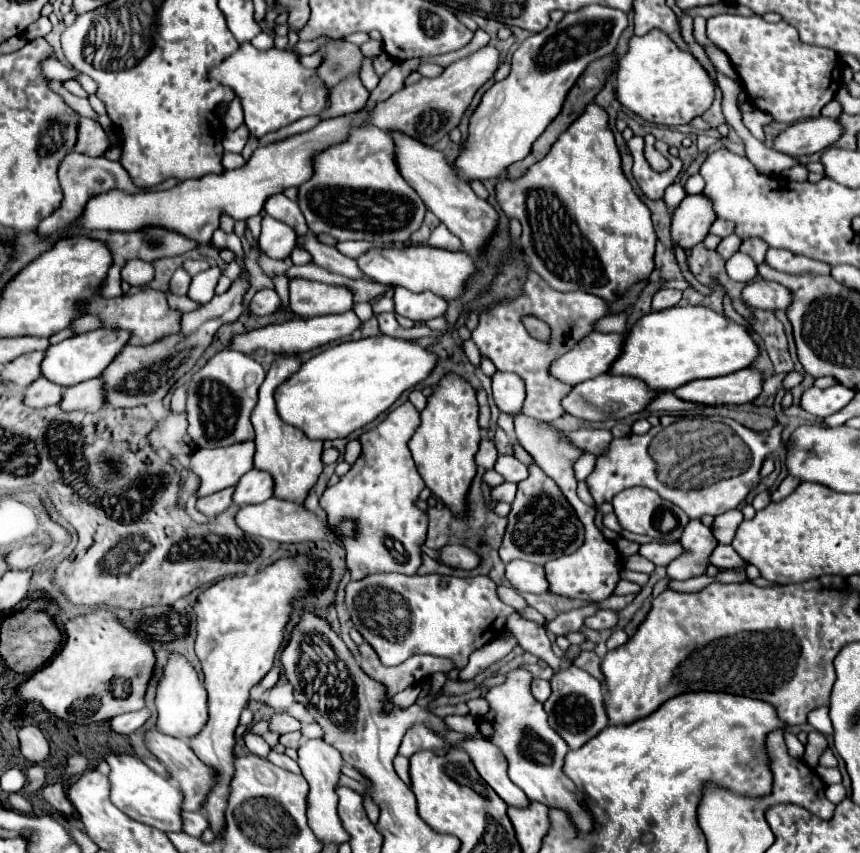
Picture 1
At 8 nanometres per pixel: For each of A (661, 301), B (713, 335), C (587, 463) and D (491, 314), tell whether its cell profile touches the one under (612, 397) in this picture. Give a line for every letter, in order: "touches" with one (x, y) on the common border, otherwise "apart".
A: apart
B: touches (636, 378)
C: apart
D: touches (562, 399)

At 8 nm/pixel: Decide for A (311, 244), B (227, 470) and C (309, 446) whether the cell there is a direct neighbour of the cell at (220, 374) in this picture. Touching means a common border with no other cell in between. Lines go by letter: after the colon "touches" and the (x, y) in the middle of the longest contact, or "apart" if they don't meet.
A: apart
B: touches (225, 446)
C: touches (255, 405)

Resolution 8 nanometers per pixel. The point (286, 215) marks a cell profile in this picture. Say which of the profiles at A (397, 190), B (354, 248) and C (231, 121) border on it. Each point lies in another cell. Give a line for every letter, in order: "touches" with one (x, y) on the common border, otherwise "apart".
A: touches (303, 215)
B: apart
C: apart

